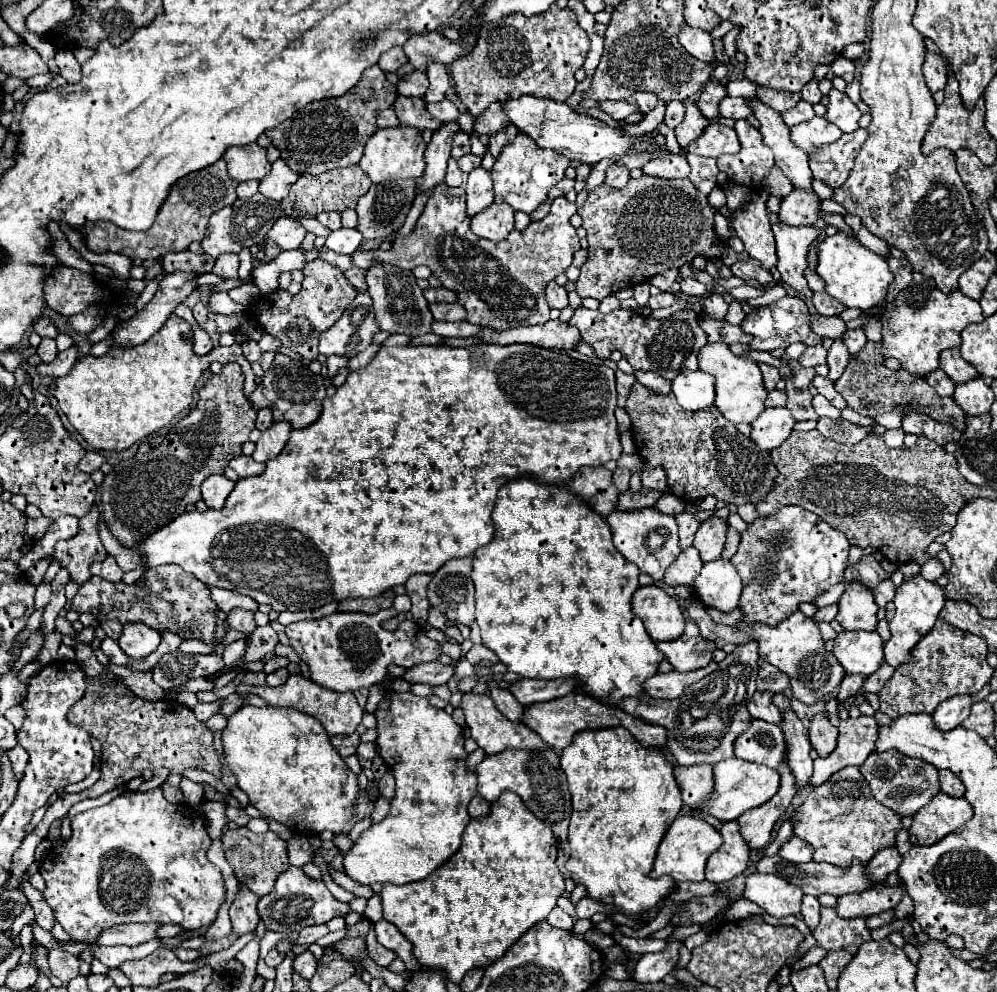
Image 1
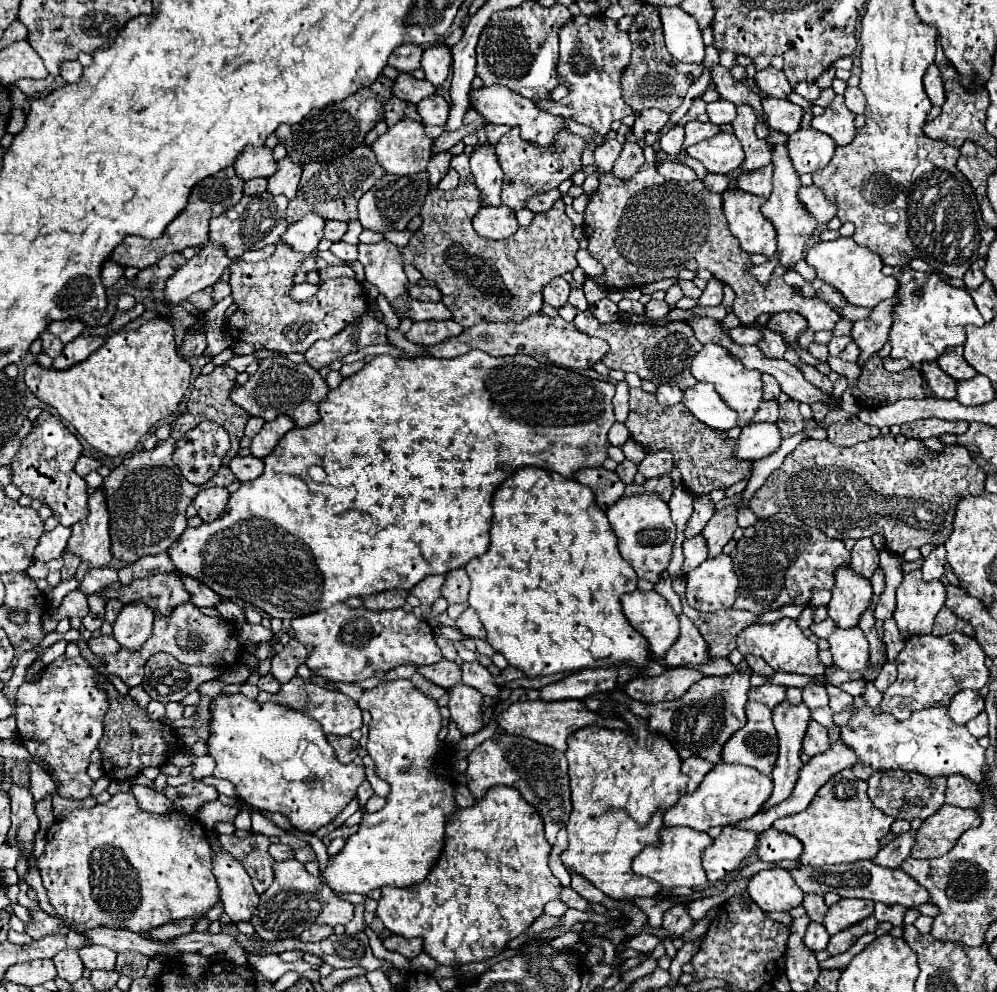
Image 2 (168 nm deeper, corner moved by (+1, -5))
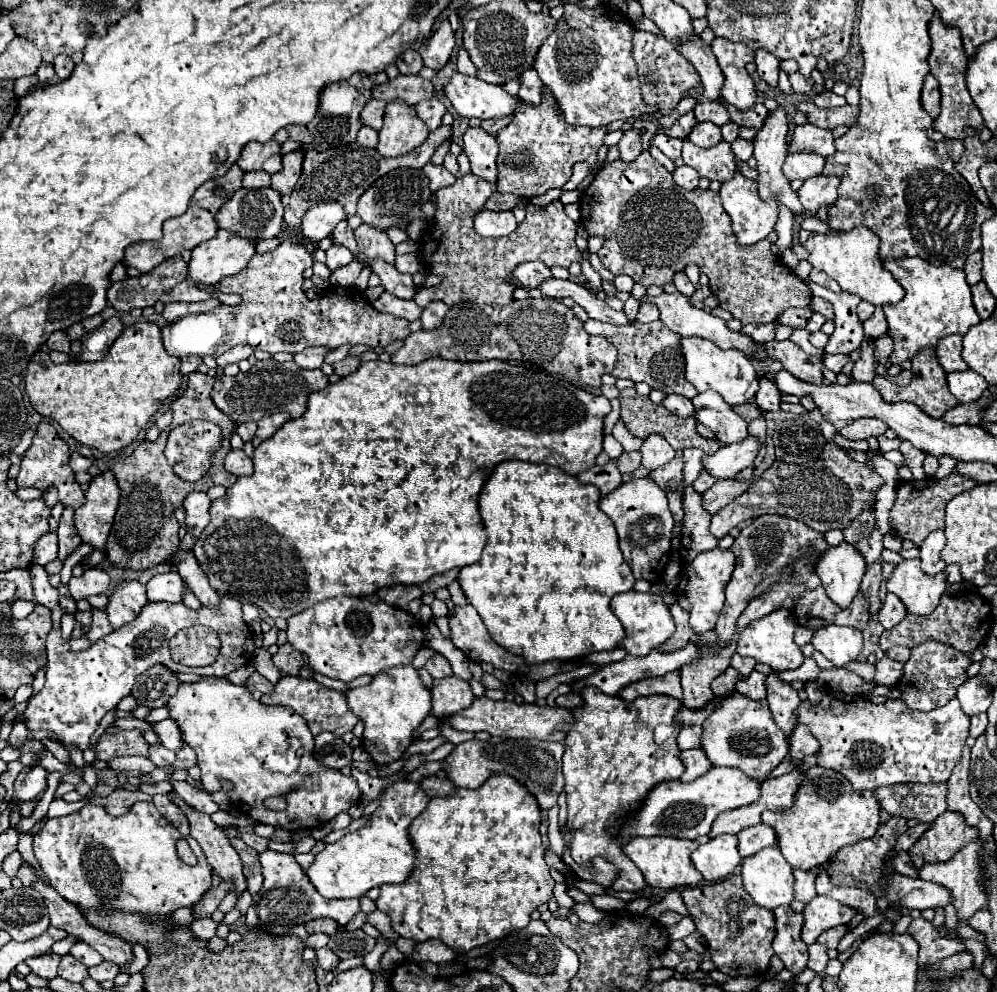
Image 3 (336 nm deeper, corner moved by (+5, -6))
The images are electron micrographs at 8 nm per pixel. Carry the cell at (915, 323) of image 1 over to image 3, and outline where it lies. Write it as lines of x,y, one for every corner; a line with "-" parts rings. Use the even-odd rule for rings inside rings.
902,258
884,262
886,270
898,280
906,296
898,304
884,306
888,320
888,334
894,340
894,352
890,356
892,364
902,364
922,348
934,348
938,340
948,334
966,334
970,326
980,322
970,294
970,284
966,282
964,270
950,266
934,266
922,258

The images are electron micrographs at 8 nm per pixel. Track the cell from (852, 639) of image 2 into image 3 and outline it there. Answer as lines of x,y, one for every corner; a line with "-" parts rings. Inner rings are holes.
824,626
814,632
812,646
834,666
856,660
862,652
862,632
848,626

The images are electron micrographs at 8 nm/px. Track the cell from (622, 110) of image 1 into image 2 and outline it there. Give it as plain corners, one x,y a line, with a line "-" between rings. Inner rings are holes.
578,15
568,25
560,29
560,63
558,75
560,83
570,89
570,95
560,103
560,115
574,119
576,123
592,127
596,133
606,135
612,121
632,115
632,109
622,101
620,91
620,73
630,59
632,43
628,33
616,27
616,21
606,15

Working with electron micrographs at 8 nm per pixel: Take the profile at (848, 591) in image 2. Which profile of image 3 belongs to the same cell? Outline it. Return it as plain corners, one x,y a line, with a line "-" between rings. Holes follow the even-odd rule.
848,542
830,546
822,554
822,560
816,564
816,574
822,580
828,598
842,608
848,608
858,594
864,570
866,562
862,560
860,552

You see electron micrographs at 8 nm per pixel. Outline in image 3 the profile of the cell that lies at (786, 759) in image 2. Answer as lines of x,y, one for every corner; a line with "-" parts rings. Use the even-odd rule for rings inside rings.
770,672
766,676
766,690
768,690
768,704
774,714
774,722
780,730
790,736
792,728
796,726
796,708
800,704
798,692
784,680
778,678
776,672

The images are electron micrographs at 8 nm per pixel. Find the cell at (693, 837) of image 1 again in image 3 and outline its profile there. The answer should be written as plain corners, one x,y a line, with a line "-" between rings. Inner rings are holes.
632,838
624,846
624,854
640,868
644,874
644,880
652,888
662,888
662,890
672,890
680,886
696,886
702,882
702,874
694,868
690,854
698,848
696,842
692,840
678,840
678,838

